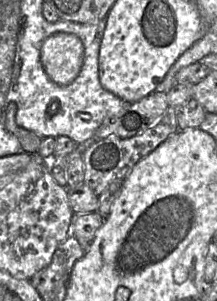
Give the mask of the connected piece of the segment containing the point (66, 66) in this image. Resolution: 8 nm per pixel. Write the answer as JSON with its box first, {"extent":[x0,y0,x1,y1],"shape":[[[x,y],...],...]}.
{"extent":[40,33,84,85],"shape":[[[55,33],[42,43],[40,60],[49,79],[60,85],[71,84],[79,75],[84,61],[81,40],[68,33]]]}

